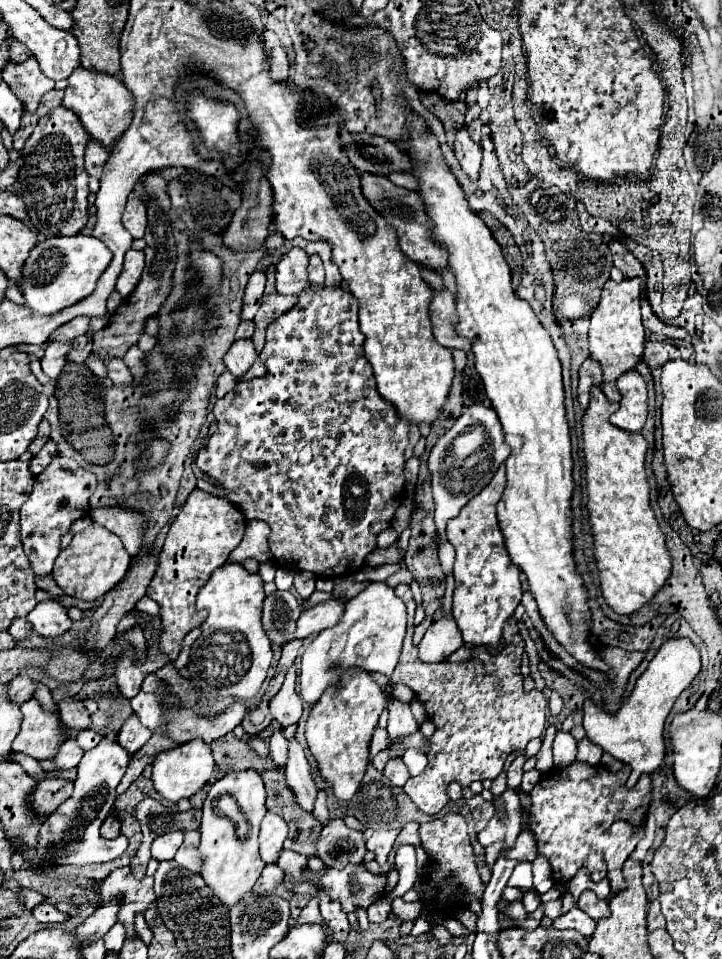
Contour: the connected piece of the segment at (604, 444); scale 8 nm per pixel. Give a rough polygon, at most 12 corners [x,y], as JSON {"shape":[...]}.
{"shape":[[582,416],[588,524],[606,604],[644,606],[670,576],[646,440]]}

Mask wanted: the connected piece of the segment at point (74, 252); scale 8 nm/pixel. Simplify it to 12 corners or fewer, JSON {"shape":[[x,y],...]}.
{"shape":[[86,234],[38,242],[20,278],[42,316],[94,290],[112,252]]}

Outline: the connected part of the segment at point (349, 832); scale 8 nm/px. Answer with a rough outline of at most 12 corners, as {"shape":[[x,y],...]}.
{"shape":[[330,820],[318,836],[318,858],[330,868],[360,864],[364,834]]}

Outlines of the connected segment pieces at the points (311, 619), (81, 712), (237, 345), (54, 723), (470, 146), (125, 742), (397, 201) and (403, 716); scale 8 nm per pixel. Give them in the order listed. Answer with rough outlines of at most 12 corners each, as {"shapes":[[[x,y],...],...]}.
{"shapes":[[[330,598],[298,618],[296,638],[334,626],[344,602]],[[72,694],[58,702],[62,724],[90,728],[90,714]],[[240,338],[224,364],[238,378],[254,364],[252,338]],[[34,698],[20,706],[12,750],[52,758],[64,742],[58,718]],[[464,126],[456,130],[454,152],[472,180],[478,178],[482,150]],[[128,716],[118,732],[118,744],[128,754],[138,752],[152,732]],[[360,174],[360,188],[396,230],[400,250],[432,270],[448,266],[430,242],[416,192]],[[394,700],[386,728],[394,742],[418,732],[408,704]]]}

